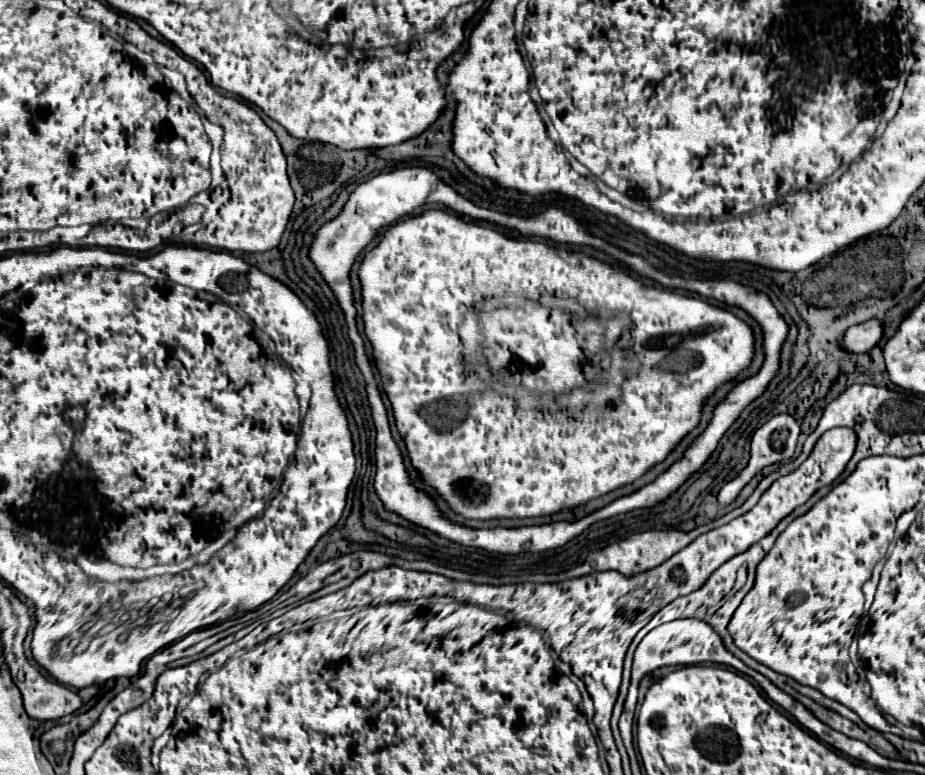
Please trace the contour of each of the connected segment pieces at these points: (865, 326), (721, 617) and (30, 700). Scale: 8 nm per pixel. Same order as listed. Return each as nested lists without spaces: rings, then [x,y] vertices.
[[[866,320],[862,324],[850,326],[842,340],[840,340],[840,348],[852,354],[860,354],[860,352],[868,352],[872,350],[882,338],[882,322],[880,320]]]
[[[728,596],[728,604],[724,604],[724,608],[716,608],[716,612],[708,612],[708,624],[720,634],[724,646],[726,646],[734,656],[738,656],[744,664],[748,664],[750,668],[754,668],[754,664],[758,664],[758,662],[754,662],[754,658],[750,658],[748,654],[744,654],[742,650],[738,650],[738,646],[732,642],[732,638],[730,638],[730,634],[728,634],[728,630],[726,630],[728,622],[730,622],[728,616],[734,614],[732,608],[738,608],[740,602],[742,602],[742,600],[734,600],[734,596]]]
[[[46,680],[44,686],[18,686],[24,696],[24,708],[30,718],[56,720],[82,708],[82,698],[70,688]]]

